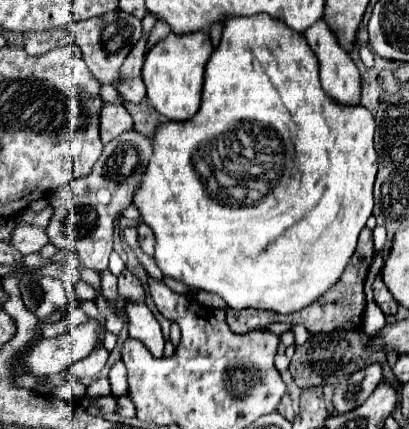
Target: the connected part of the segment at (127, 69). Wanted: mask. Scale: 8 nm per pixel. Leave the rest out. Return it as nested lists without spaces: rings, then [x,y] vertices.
[[[142,36],[136,46],[130,50],[130,54],[126,56],[124,64],[118,70],[118,94],[124,102],[132,102],[138,104],[146,98],[146,88],[142,82],[142,64],[144,64],[144,50],[146,50],[146,36]]]

